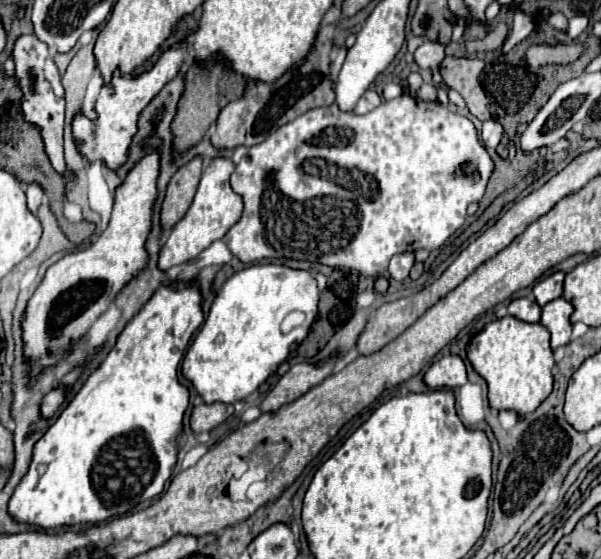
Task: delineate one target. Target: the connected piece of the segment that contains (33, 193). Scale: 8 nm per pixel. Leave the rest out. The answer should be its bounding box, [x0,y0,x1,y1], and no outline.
[26,183,44,213]

